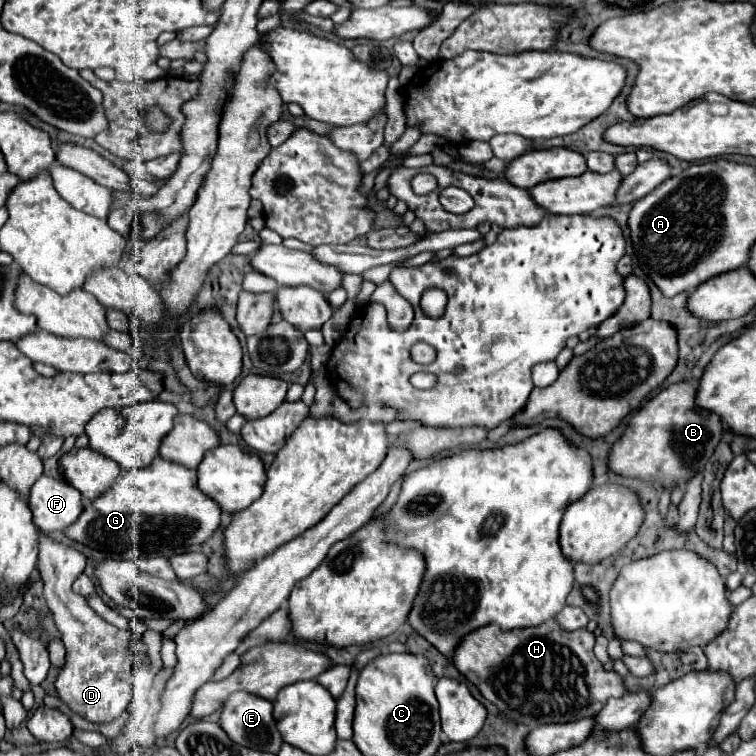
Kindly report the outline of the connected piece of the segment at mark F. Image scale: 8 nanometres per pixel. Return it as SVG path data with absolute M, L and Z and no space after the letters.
M42 475L30 487L30 511L42 533L62 531L72 525L84 509L82 493L68 483Z

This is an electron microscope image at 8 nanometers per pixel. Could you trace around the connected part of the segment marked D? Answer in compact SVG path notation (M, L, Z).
M40 535L38 569L44 583L44 597L66 647L66 665L54 683L58 697L86 721L110 723L132 701L132 671L126 669L126 663L136 663L136 655L130 651L132 633L104 621L86 599L72 591L72 583L84 571L84 565L86 557L82 553Z

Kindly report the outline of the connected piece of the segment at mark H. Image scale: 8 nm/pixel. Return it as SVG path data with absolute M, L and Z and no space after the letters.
M550 619L538 627L524 627L502 631L498 625L486 625L470 631L462 637L462 643L454 649L454 667L472 681L480 693L494 703L500 713L508 719L524 723L528 727L538 727L544 723L568 723L582 717L596 715L610 697L622 697L626 693L622 677L614 671L604 671L602 663L592 653L594 633L588 629L562 631L556 619Z

